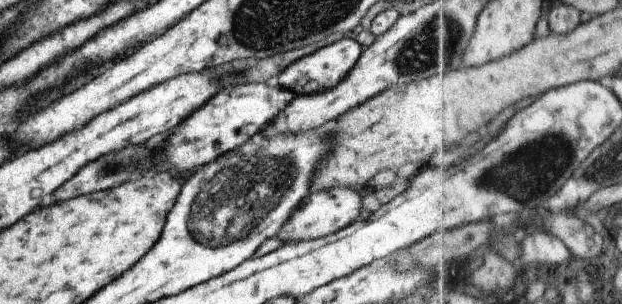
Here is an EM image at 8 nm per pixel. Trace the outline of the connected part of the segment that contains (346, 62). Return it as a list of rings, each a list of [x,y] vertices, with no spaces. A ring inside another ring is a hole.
[[[343,37],[287,65],[279,73],[276,83],[281,88],[286,88],[288,91],[294,92],[296,96],[316,94],[322,90],[328,90],[332,86],[336,86],[342,78],[348,75],[362,52],[363,47],[356,39]]]

